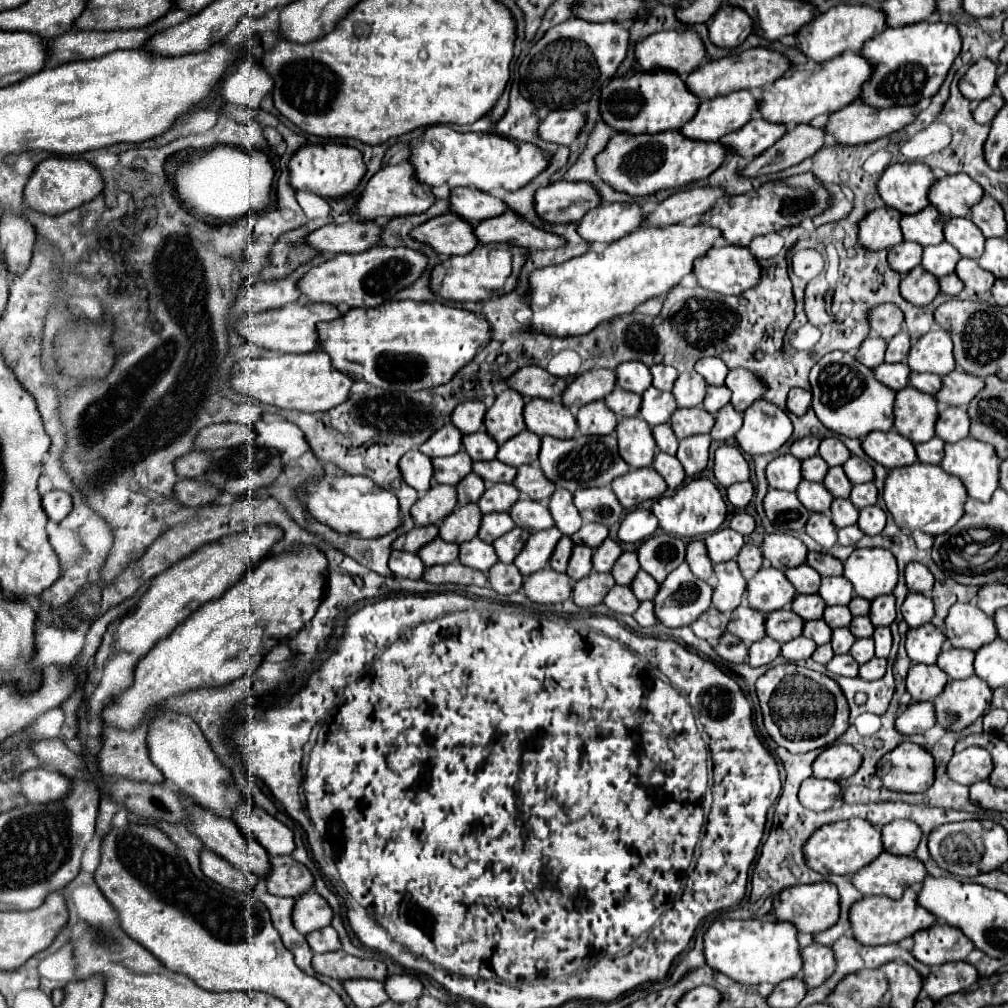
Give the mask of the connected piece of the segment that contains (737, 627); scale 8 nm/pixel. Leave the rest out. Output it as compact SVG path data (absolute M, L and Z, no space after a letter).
M741 604L731 612L727 630L751 646L765 636L765 616L749 604Z

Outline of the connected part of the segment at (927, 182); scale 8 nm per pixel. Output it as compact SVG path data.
M891 164L879 180L879 194L887 206L917 214L929 204L927 194L933 182L935 174L927 164Z

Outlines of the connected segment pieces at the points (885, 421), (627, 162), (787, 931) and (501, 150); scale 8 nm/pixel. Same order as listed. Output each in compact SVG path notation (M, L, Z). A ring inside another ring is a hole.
M829 352L825 354L809 374L811 394L813 394L813 410L823 426L831 432L847 436L847 438L865 438L869 432L881 430L887 432L893 428L895 414L895 390L881 384L873 368L863 366L855 356L847 352Z
M667 130L659 134L625 134L615 132L607 148L599 154L597 166L601 178L615 190L631 196L647 196L665 188L683 188L695 180L707 178L715 172L725 158L729 148L721 142L699 142L683 138L679 130Z
M717 920L705 932L705 958L707 964L727 974L739 984L779 984L799 974L803 966L801 946L797 940L797 928L791 922L781 920Z
M431 126L419 136L419 148L411 148L411 158L415 166L415 174L421 182L429 186L447 186L447 188L457 188L457 186L469 186L477 188L483 192L491 192L497 188L503 190L519 190L527 186L533 178L537 178L547 166L549 166L549 156L537 148L531 142L521 142L513 138L505 138L495 132L457 132L449 126Z

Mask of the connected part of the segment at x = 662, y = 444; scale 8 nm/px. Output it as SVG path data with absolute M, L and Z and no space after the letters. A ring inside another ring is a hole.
M659 424L653 428L653 436L655 436L655 442L659 446L659 450L667 452L667 454L675 454L677 452L677 446L679 446L679 440L677 436L673 434L671 426L669 424Z

